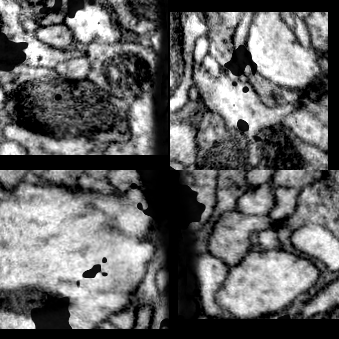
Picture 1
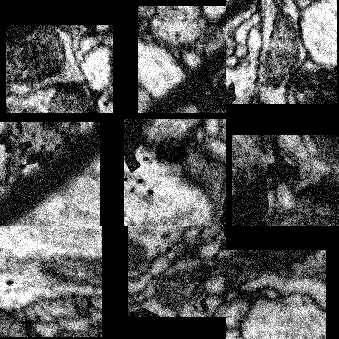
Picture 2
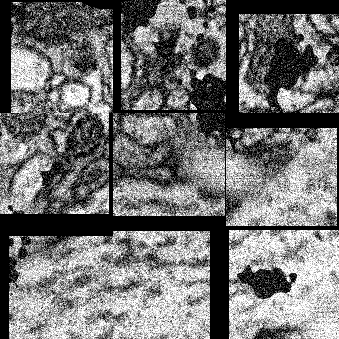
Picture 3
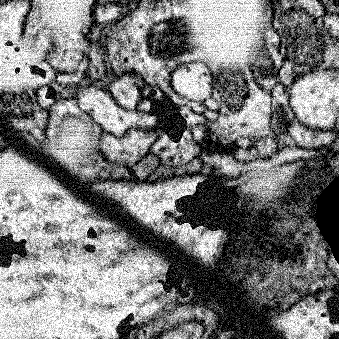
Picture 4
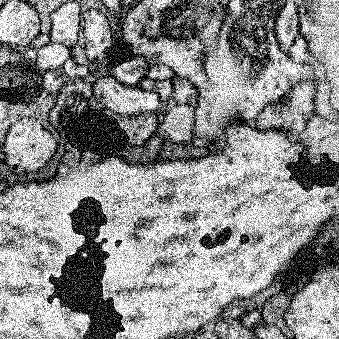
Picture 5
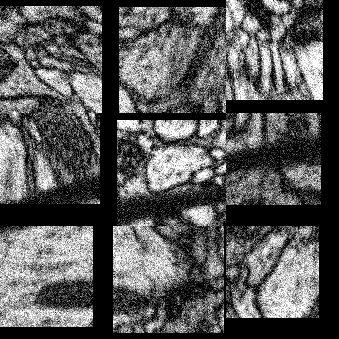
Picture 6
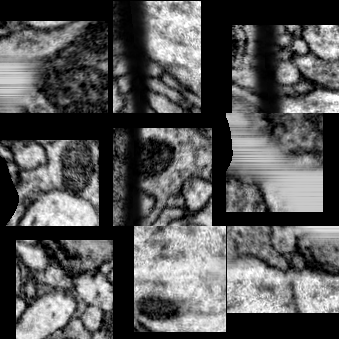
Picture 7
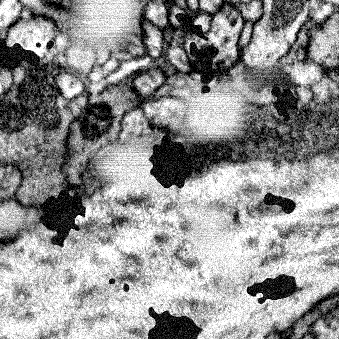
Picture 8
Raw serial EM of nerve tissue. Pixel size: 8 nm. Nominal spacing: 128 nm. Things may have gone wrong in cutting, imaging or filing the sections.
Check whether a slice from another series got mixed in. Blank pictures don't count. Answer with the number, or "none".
none

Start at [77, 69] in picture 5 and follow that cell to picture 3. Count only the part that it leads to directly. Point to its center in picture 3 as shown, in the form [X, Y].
[99, 110]

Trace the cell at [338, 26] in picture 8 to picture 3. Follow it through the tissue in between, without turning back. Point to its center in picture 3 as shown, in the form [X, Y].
[319, 81]

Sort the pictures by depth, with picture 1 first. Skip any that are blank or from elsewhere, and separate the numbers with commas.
1, 6, 2, 7, 4, 5, 3, 8

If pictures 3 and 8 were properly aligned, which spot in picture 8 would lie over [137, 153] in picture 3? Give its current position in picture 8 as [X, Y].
[148, 131]

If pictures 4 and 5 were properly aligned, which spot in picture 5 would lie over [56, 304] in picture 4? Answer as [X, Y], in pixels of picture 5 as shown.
[42, 316]

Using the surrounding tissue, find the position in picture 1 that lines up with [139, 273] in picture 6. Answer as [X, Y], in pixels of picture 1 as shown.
[143, 277]

